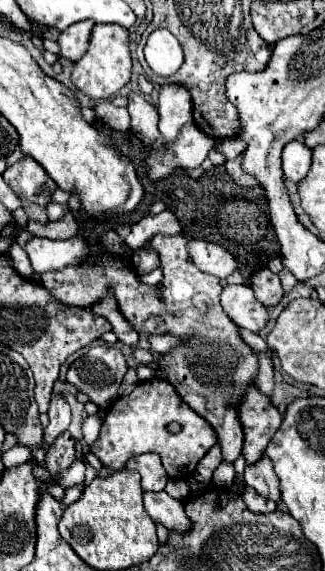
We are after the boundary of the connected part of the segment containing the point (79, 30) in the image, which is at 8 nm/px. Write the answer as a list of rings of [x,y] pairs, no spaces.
[[[83,20],[81,24],[71,24],[67,30],[63,30],[57,40],[61,48],[61,58],[77,62],[87,52],[93,26],[93,20]]]

